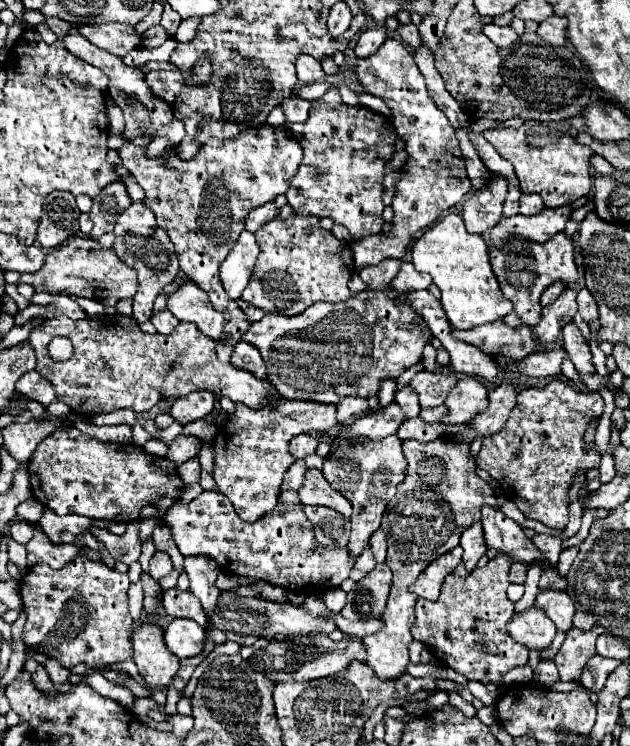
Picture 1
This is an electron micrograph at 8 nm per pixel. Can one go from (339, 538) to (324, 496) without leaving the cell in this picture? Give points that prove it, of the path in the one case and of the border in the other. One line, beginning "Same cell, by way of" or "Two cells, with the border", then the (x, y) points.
Two cells, with the border (303, 505), (327, 506), (328, 508), (332, 508), (332, 510), (336, 510), (336, 512), (339, 512), (346, 520), (351, 521)

